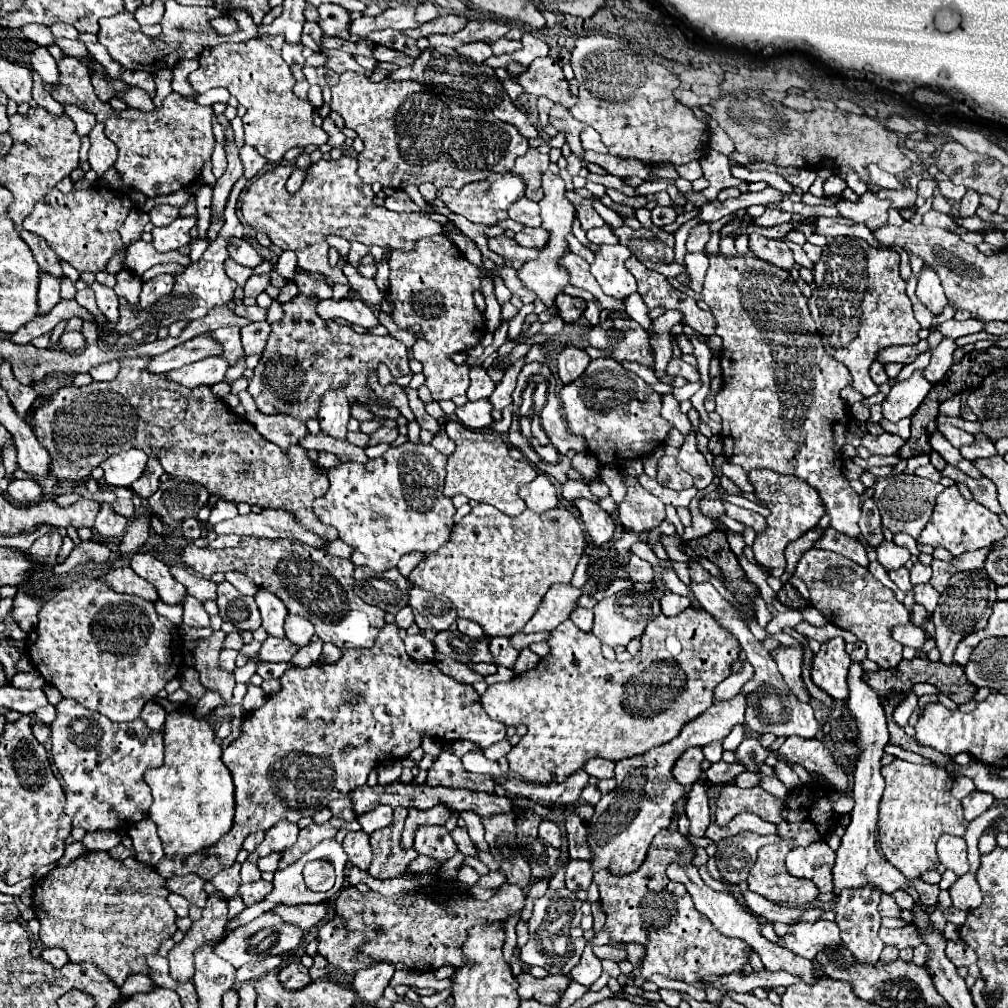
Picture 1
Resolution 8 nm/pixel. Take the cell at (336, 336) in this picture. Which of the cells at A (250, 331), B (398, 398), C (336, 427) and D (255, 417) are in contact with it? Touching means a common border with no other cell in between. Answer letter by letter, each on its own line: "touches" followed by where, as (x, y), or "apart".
A: touches (267, 339)
B: touches (371, 389)
C: touches (330, 390)
D: touches (272, 413)

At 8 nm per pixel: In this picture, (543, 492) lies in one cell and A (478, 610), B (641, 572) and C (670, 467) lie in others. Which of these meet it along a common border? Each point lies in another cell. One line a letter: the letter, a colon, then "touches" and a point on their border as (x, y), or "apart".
A: touches (542, 512)
B: apart
C: apart

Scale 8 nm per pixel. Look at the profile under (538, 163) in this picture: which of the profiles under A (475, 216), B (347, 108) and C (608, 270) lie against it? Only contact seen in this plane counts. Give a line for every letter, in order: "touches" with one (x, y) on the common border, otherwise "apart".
A: touches (522, 179)
B: touches (517, 157)
C: apart

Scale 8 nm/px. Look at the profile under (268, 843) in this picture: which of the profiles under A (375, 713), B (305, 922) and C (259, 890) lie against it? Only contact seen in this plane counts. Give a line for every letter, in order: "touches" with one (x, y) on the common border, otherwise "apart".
A: touches (280, 820)
B: apart
C: apart

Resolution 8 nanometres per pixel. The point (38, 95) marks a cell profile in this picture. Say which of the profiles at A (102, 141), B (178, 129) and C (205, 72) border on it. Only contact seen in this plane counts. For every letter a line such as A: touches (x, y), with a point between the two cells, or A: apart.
A: apart
B: touches (54, 98)
C: apart

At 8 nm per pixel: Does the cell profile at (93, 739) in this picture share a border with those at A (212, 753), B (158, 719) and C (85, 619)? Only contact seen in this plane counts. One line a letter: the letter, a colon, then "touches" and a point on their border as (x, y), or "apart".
A: touches (150, 768)
B: touches (148, 726)
C: touches (99, 712)

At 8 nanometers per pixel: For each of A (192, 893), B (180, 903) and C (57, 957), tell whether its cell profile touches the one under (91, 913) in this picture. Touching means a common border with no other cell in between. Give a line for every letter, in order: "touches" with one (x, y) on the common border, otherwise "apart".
A: touches (166, 886)
B: touches (171, 905)
C: touches (59, 948)

